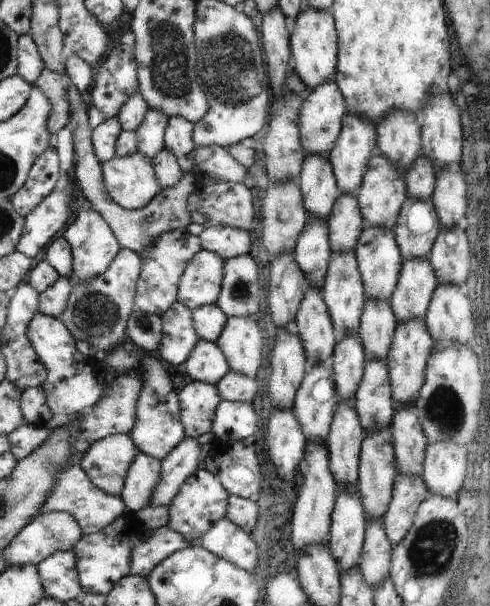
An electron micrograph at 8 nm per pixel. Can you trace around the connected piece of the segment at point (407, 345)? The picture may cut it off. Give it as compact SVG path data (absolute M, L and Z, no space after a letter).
M425 319L402 321L396 326L394 341L391 350L388 351L386 364L390 372L394 402L398 405L416 401L416 395L420 393L420 389L426 381L426 363L428 363L428 357L430 357L434 345L435 340L432 339L432 334L428 331Z

